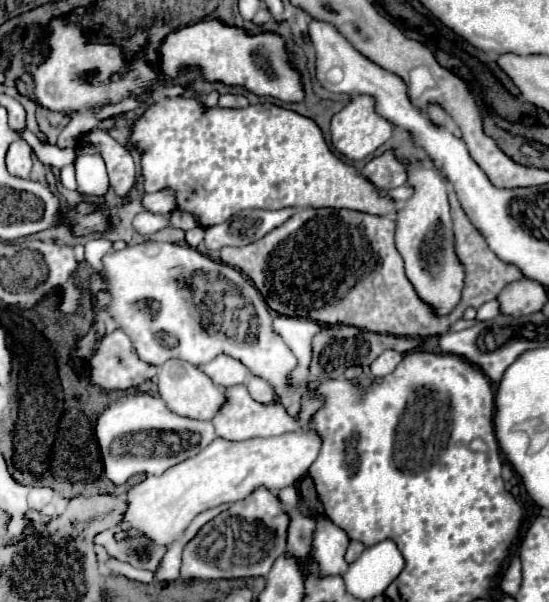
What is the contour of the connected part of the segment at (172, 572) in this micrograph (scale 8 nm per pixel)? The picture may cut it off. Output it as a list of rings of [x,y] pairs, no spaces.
[[[170,548],[156,572],[156,580],[178,580],[180,576],[180,560],[182,560],[182,550],[180,548]]]

